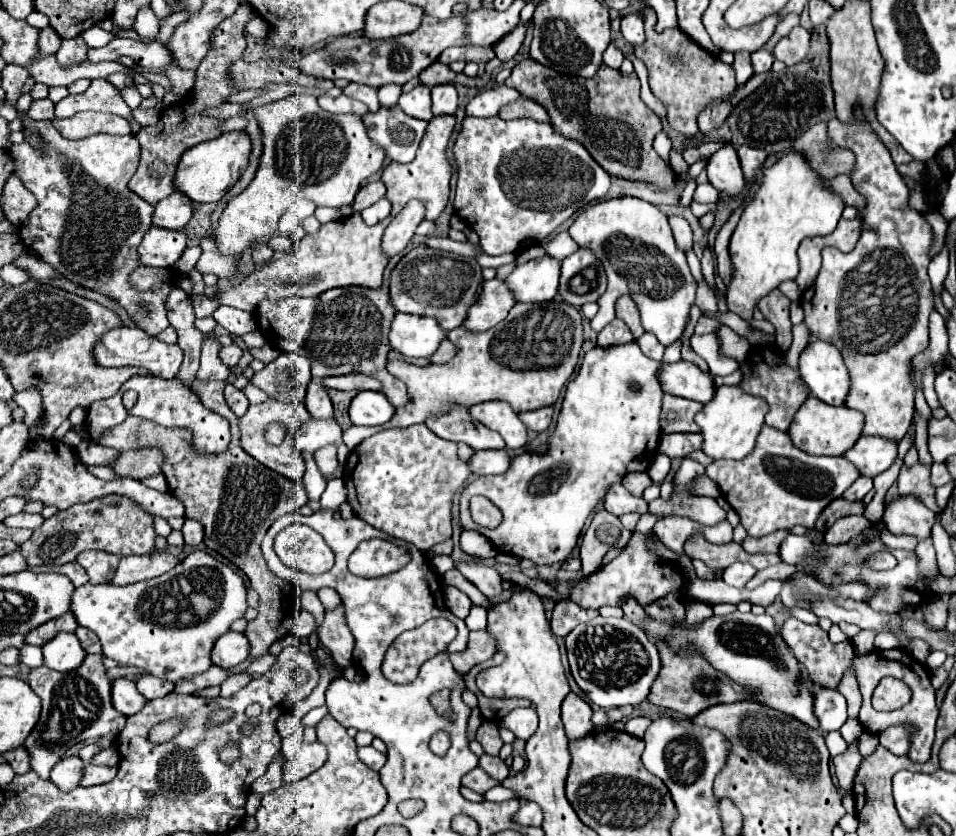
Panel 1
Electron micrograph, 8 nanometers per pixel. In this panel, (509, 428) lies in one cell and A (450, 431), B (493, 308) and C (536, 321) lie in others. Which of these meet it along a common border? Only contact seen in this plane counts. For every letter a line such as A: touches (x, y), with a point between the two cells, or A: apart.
A: touches (486, 427)
B: apart
C: touches (497, 400)

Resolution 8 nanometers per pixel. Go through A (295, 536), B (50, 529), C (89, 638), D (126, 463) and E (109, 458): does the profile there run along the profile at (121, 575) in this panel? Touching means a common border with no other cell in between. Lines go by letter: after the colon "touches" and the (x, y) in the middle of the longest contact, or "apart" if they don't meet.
A: apart
B: touches (137, 554)
C: apart
D: apart
E: apart

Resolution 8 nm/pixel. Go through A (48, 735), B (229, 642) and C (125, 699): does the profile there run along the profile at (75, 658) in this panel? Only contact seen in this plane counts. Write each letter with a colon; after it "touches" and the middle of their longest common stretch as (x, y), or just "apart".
A: touches (65, 671)
B: apart
C: apart

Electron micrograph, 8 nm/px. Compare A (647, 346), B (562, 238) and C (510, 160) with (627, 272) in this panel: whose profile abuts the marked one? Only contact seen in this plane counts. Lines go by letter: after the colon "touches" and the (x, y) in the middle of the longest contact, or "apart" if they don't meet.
A: touches (656, 338)
B: touches (573, 239)
C: touches (592, 203)

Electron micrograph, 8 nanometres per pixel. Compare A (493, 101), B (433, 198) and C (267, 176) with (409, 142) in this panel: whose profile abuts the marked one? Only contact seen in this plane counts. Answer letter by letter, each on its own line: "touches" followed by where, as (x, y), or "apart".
A: apart
B: touches (416, 150)
C: touches (372, 138)

